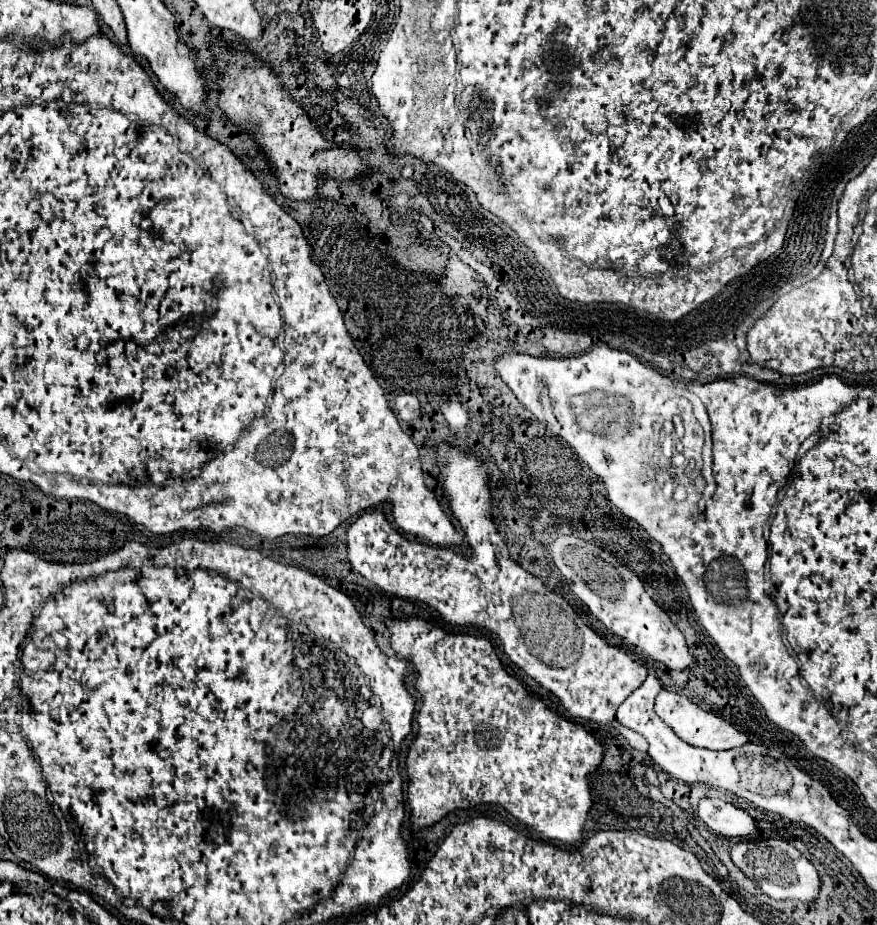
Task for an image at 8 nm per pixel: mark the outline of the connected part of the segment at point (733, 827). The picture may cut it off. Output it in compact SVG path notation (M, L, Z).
M702 799L698 803L696 815L712 829L726 839L734 837L752 837L760 831L758 823L740 807L726 803L722 799Z

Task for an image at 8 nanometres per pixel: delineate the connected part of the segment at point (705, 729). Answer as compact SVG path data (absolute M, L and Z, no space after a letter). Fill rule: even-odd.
M660 691L656 697L654 709L656 709L658 717L662 717L662 721L666 725L670 725L670 729L680 739L684 739L686 743L690 743L694 747L706 747L706 749L720 751L720 749L734 749L734 747L748 743L748 737L742 731L736 731L728 721L724 721L722 717L718 717L710 711L704 711L702 707L698 707L696 703L692 703L690 699L678 695L674 691Z

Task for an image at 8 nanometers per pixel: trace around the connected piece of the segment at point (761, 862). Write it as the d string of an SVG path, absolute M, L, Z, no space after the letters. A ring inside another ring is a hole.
M760 839L742 841L730 847L732 861L740 871L752 879L772 899L796 899L802 903L814 903L820 893L820 875L812 861L800 855L800 851L784 839Z

